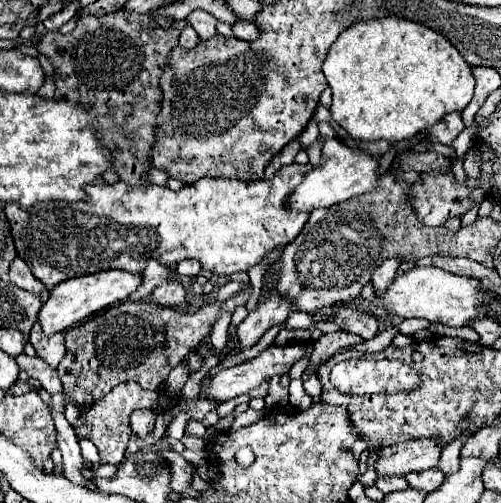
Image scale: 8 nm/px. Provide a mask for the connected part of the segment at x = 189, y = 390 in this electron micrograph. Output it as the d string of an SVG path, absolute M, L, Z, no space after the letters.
M190 375L190 379L186 381L186 385L184 385L184 391L182 391L182 397L184 399L196 399L198 397L198 391L200 391L200 383L202 383L202 379L198 379L198 377L194 377L192 379L192 375Z

